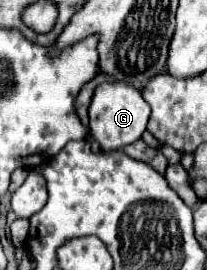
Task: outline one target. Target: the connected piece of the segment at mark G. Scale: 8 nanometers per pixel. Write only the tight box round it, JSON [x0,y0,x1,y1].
[90,82,150,152]

